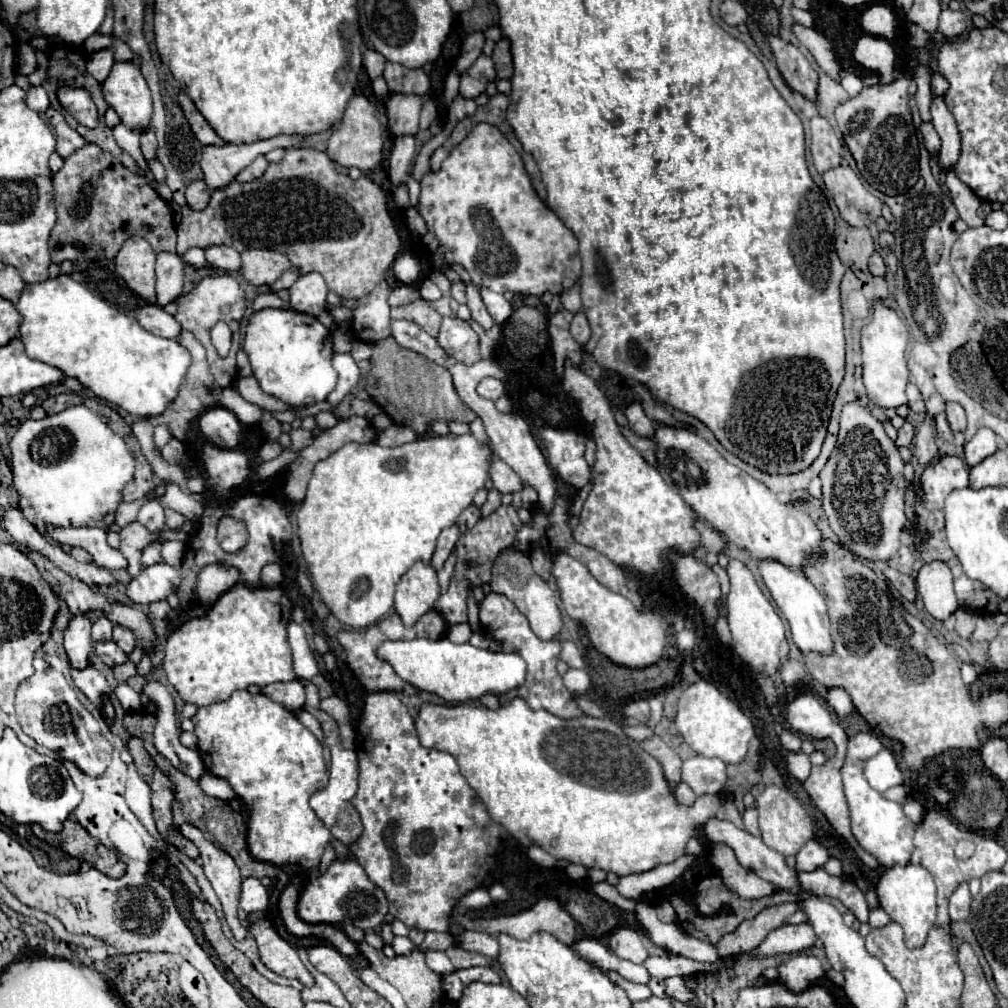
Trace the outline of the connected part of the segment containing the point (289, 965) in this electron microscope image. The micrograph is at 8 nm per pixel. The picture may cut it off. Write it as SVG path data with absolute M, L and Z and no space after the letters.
M268 920L252 922L248 926L248 932L256 938L260 958L270 970L286 978L296 978L304 986L314 986L314 978L302 962L300 948L304 947L294 948L292 944L288 944L284 938L278 936L278 932L272 928Z

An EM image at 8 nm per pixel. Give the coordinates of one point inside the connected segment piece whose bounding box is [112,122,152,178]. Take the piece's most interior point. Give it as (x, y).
(127, 139)

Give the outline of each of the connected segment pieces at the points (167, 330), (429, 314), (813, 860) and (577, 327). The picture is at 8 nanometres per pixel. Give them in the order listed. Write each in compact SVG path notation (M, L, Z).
M148 304L142 310L138 310L138 322L142 324L142 328L146 328L148 332L156 334L156 336L164 336L164 338L178 338L178 334L182 332L182 326L178 326L176 318L170 316L168 312L164 312L160 306L156 304Z
M422 298L412 302L412 304L392 308L390 316L392 318L402 318L402 320L412 320L420 328L424 328L430 336L438 334L438 328L440 328L440 322L442 322L442 316Z
M810 840L806 842L806 846L802 846L802 850L796 854L796 870L802 870L802 872L812 872L816 868L822 868L828 860L828 852L826 848L816 842L816 840Z
M578 312L576 316L574 316L574 320L572 320L572 326L570 326L570 332L572 332L572 336L574 336L574 340L578 342L578 344L586 344L588 340L590 340L590 324L588 324L588 320L586 320L586 316L582 314L582 312Z

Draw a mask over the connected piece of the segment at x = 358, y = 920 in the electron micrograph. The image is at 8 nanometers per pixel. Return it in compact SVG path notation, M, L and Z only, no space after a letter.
M334 860L322 876L306 884L298 902L298 916L308 924L350 922L362 930L374 930L384 922L386 914L388 900L384 890L372 884L362 866L354 860Z

